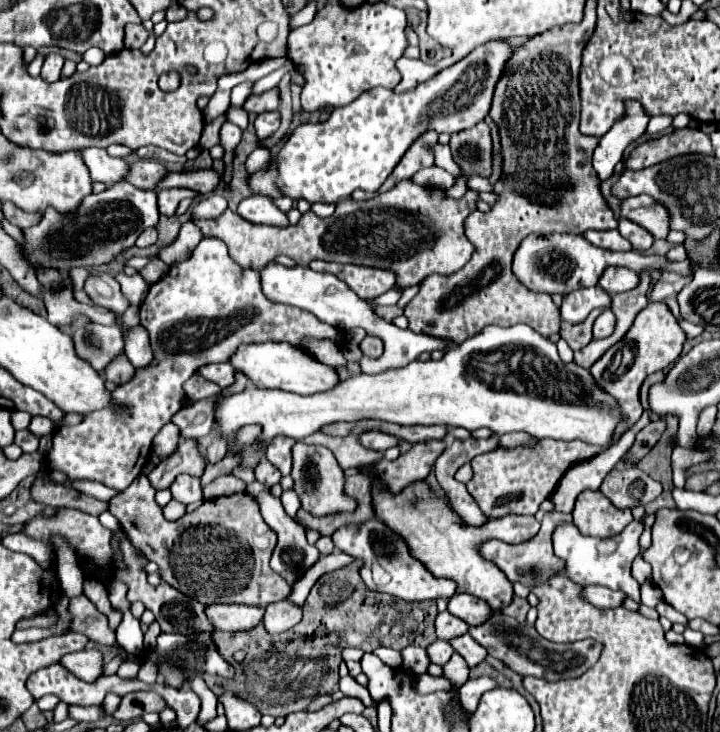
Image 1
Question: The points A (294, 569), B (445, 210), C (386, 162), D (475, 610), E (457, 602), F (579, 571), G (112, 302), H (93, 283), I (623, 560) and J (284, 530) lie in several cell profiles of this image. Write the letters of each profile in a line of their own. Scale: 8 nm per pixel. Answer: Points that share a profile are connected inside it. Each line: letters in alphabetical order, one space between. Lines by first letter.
A J
B
C
D E
F I
G H

